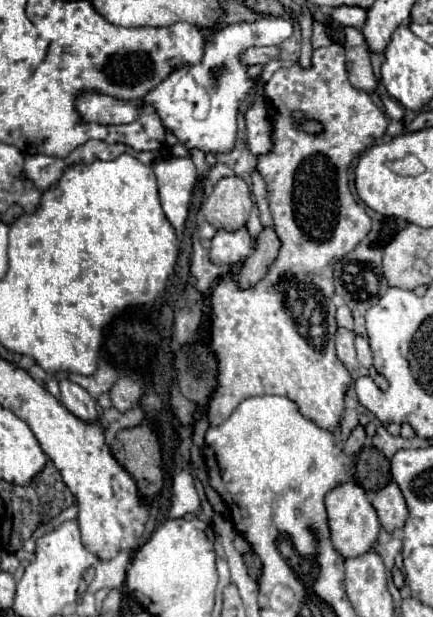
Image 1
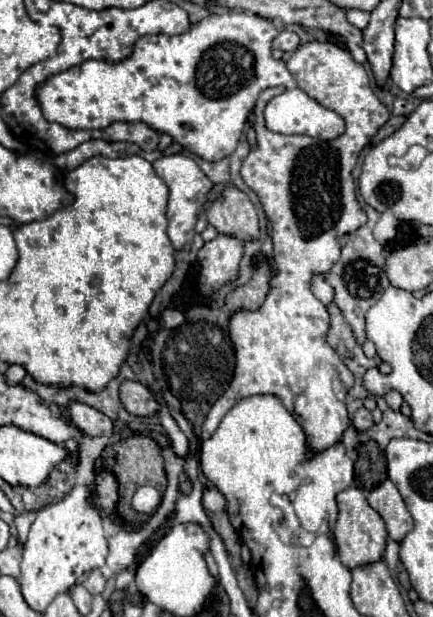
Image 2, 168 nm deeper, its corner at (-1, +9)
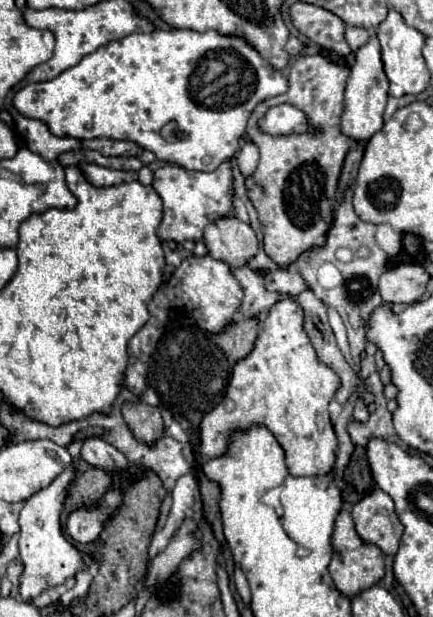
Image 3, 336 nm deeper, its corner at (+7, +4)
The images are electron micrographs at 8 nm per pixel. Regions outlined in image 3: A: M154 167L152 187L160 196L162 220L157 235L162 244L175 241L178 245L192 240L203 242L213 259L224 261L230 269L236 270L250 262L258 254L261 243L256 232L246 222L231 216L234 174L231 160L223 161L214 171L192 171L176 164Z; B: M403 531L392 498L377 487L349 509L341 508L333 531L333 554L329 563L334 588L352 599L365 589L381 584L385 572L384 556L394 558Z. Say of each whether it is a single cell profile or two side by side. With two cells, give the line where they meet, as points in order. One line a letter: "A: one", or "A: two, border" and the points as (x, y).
A: two, border (230, 216), (222, 217), (208, 224), (203, 229), (203, 241)
B: two, border (349, 508), (355, 532), (365, 542), (375, 544), (385, 554)

